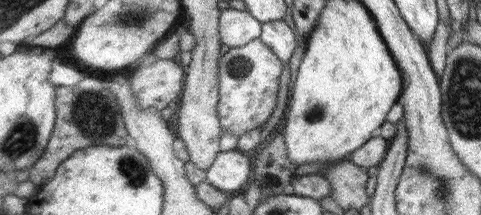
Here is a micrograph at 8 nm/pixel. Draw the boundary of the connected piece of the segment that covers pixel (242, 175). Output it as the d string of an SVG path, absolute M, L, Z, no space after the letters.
M235 149L219 151L213 164L205 171L205 182L230 194L247 182L251 167L252 155Z

